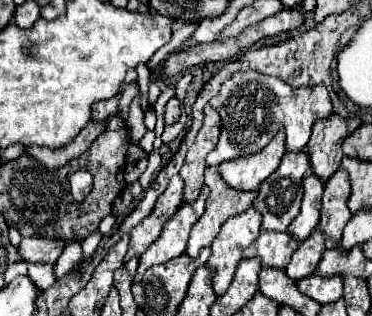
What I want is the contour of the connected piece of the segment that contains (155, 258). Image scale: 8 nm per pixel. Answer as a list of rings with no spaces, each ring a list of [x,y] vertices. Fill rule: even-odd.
[[[203,188],[199,198],[193,204],[183,204],[171,220],[167,220],[165,228],[161,230],[161,236],[149,246],[149,250],[139,258],[139,270],[135,276],[135,282],[141,282],[147,268],[155,264],[165,264],[171,258],[177,258],[185,252],[187,238],[191,232],[191,226],[201,218],[205,210],[207,190]]]

